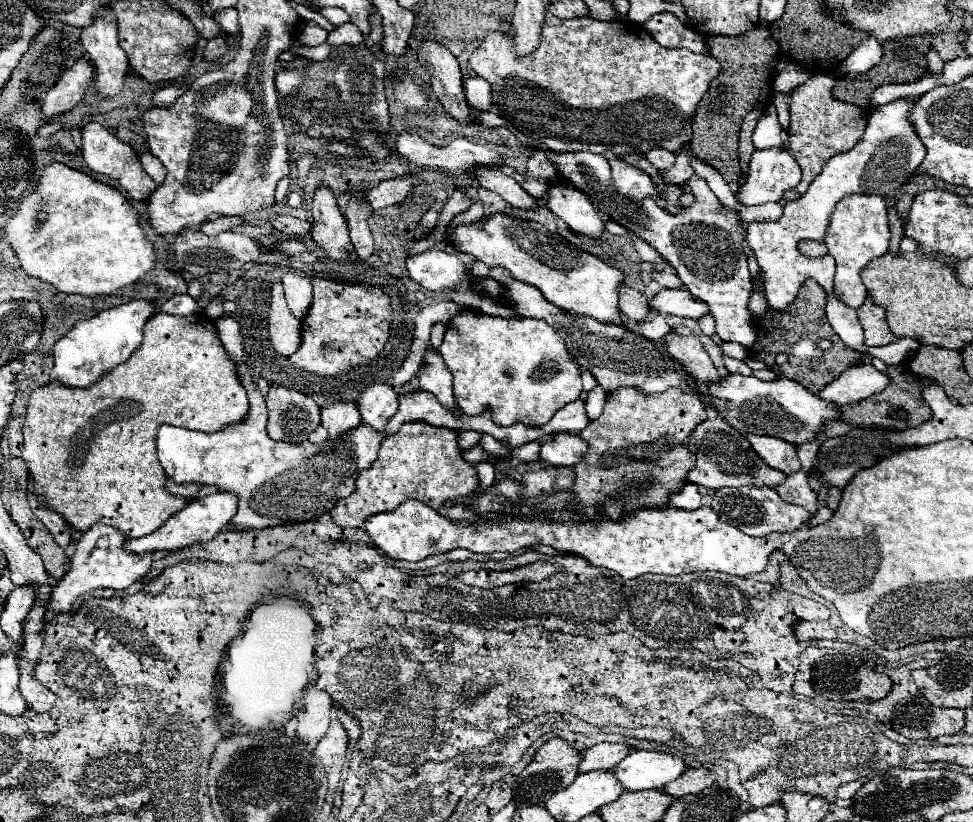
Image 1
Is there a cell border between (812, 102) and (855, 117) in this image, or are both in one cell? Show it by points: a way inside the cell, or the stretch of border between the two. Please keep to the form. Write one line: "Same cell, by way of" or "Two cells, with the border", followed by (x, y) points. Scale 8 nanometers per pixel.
Same cell, by way of (832, 109)

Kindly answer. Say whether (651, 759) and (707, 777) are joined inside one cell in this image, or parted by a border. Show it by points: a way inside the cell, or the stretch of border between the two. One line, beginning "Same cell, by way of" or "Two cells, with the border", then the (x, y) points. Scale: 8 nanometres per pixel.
Two cells, with the border (663, 789), (669, 782), (673, 782), (673, 780), (677, 780), (679, 776), (682, 776), (688, 767)

